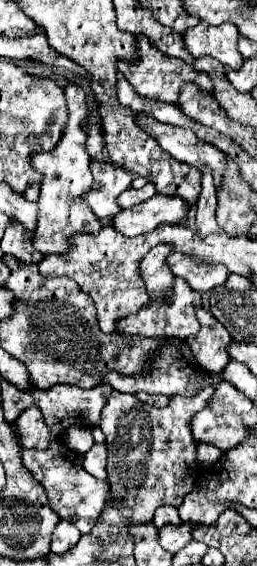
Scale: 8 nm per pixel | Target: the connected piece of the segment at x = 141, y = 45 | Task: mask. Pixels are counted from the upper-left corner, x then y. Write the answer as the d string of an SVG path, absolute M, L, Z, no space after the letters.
M137 35L137 53L139 53L139 63L119 61L117 69L135 87L135 93L143 95L143 99L159 99L163 103L175 103L177 105L179 103L179 91L185 83L195 83L199 87L199 91L203 91L205 95L213 95L213 83L211 83L211 77L207 73L193 69L191 65L187 65L181 59L161 55L159 51L155 51L155 47L149 43L149 39L145 35Z

